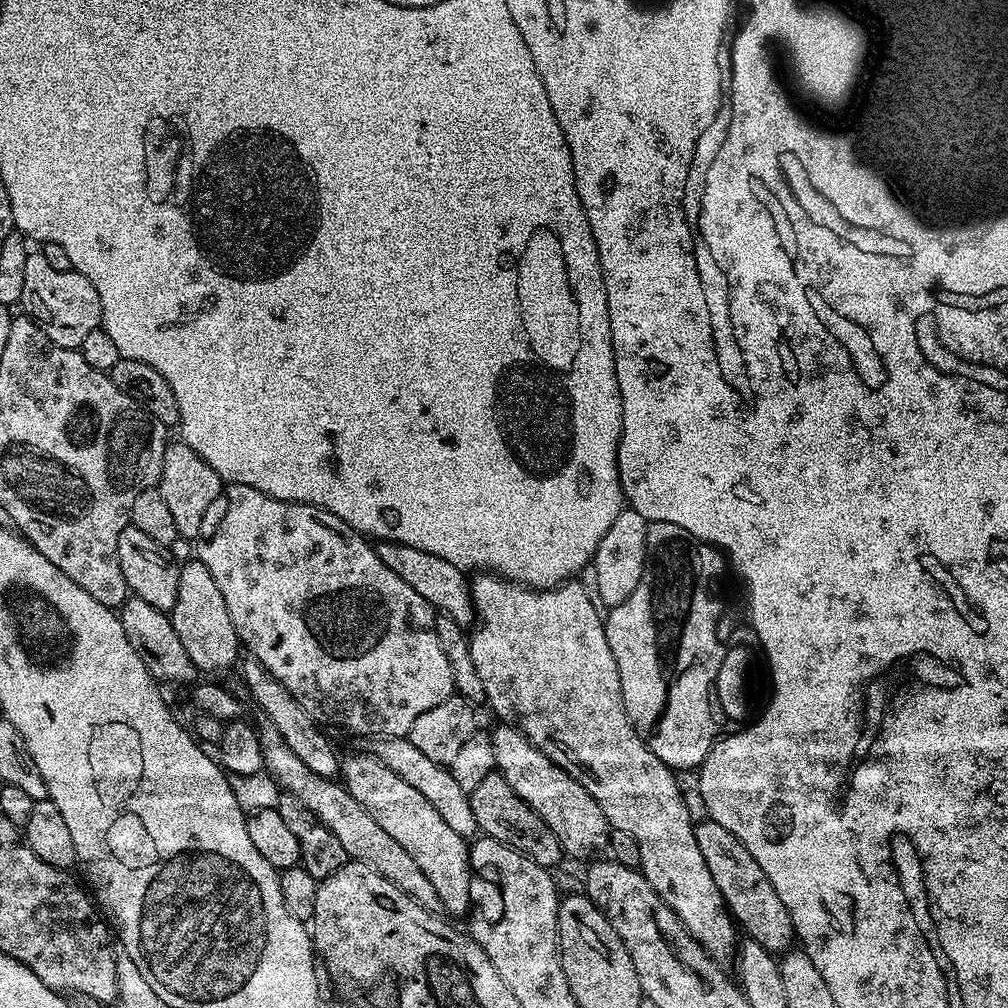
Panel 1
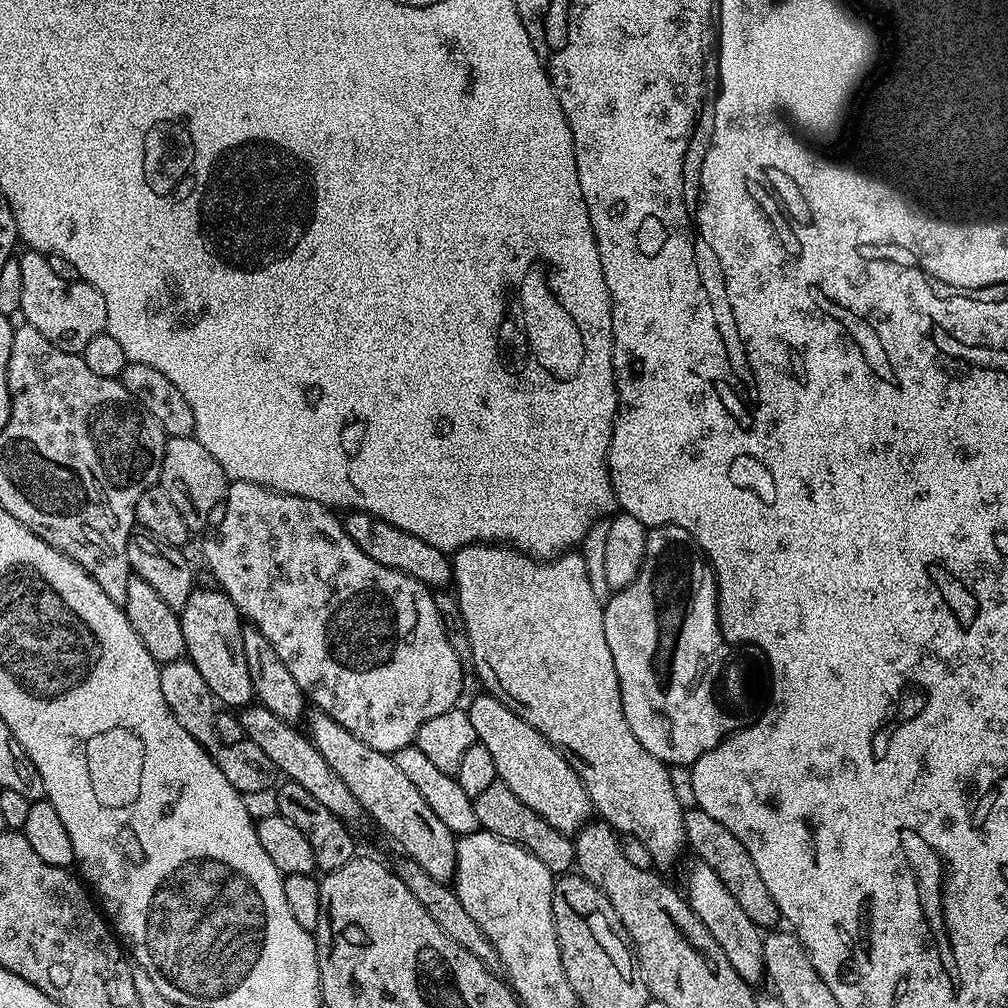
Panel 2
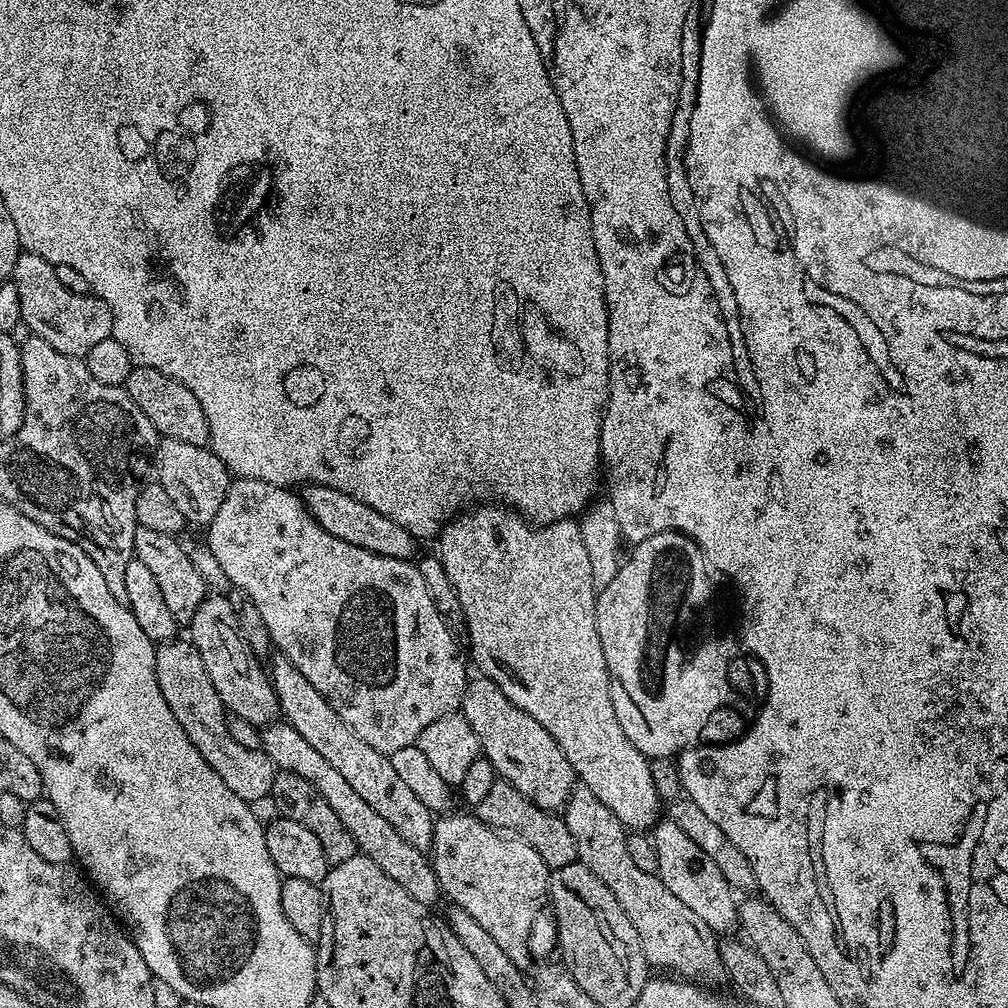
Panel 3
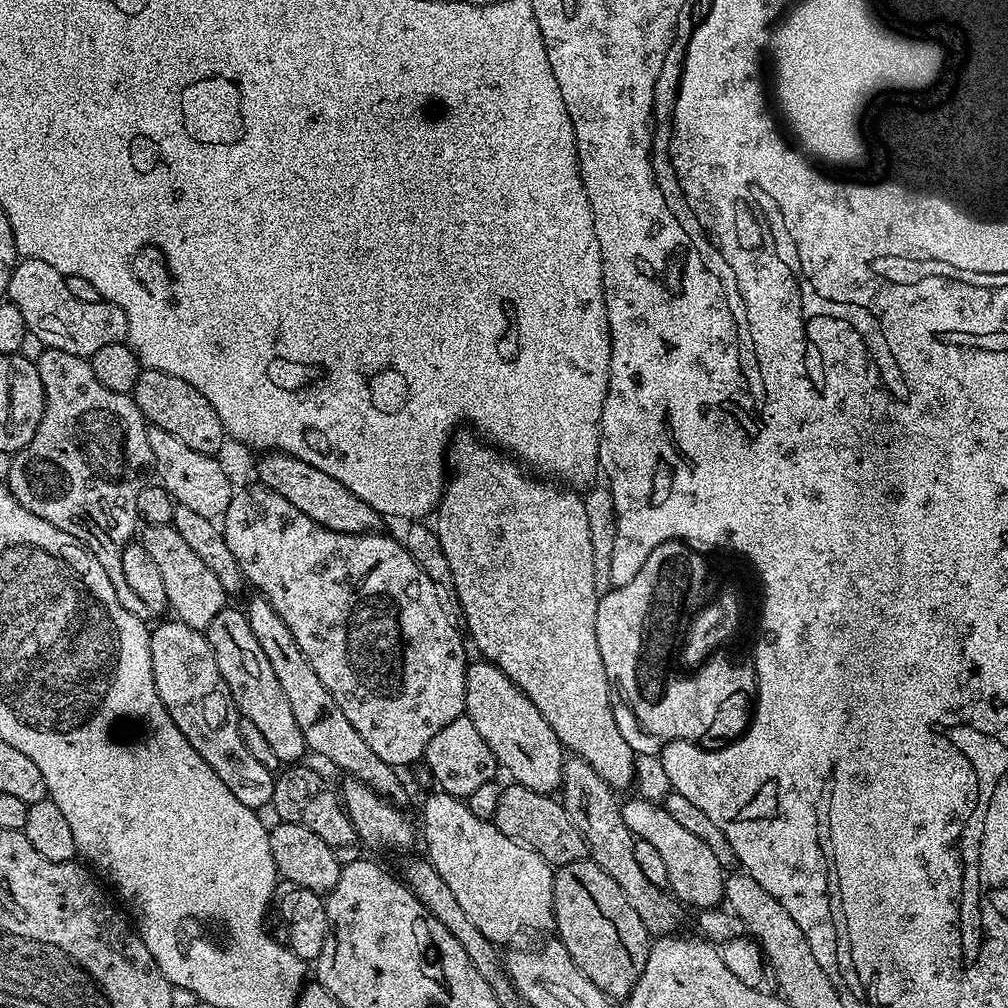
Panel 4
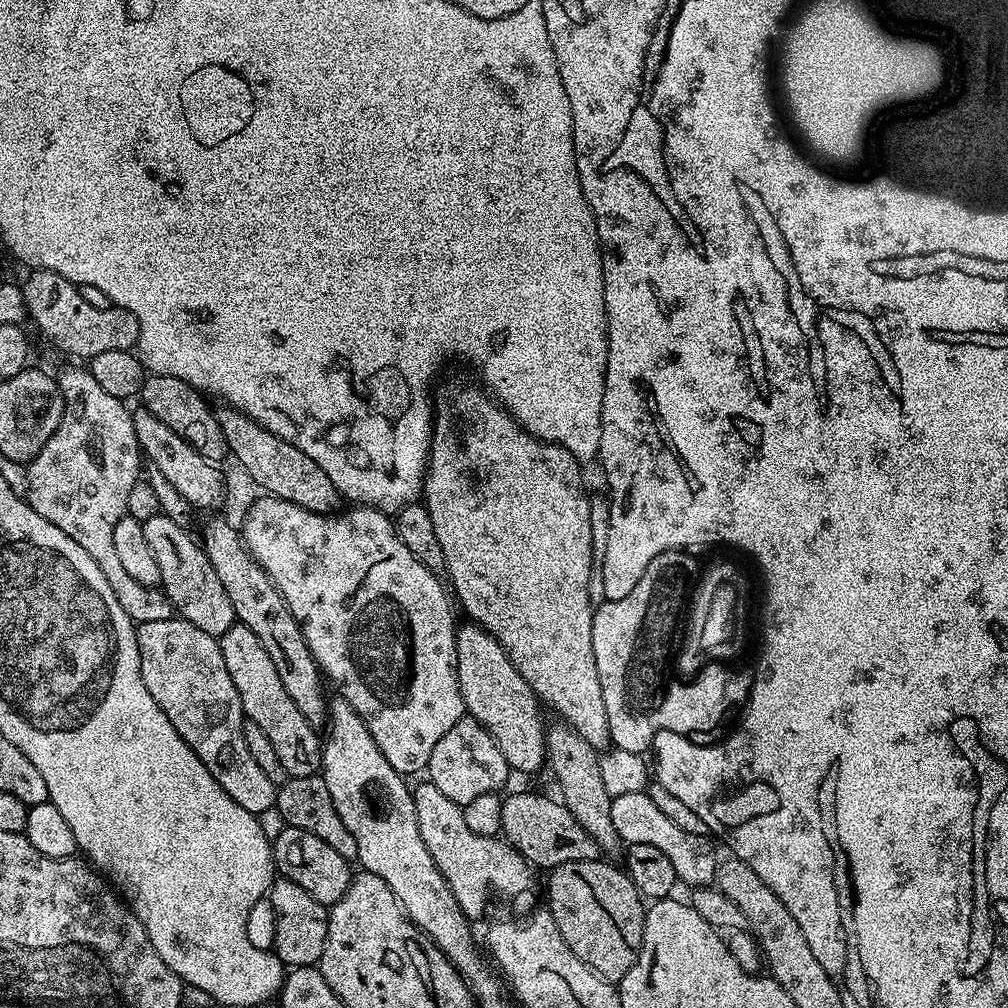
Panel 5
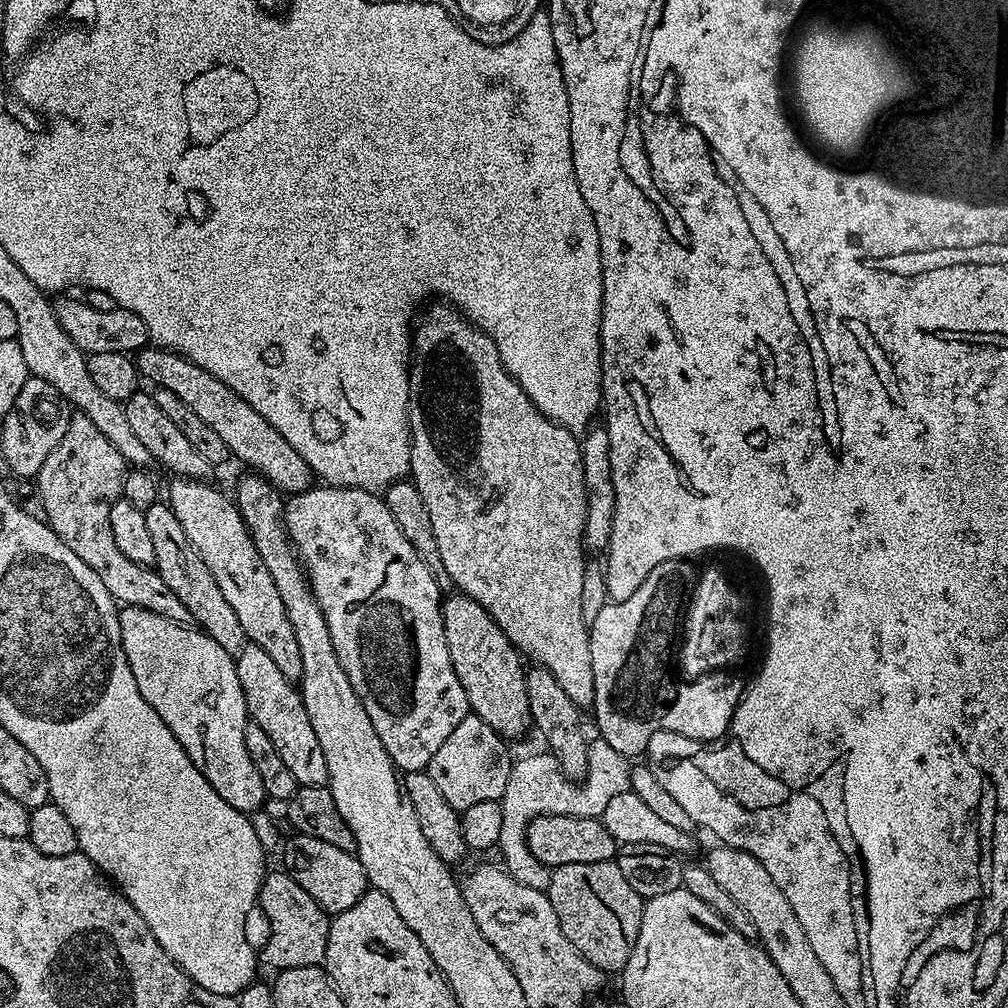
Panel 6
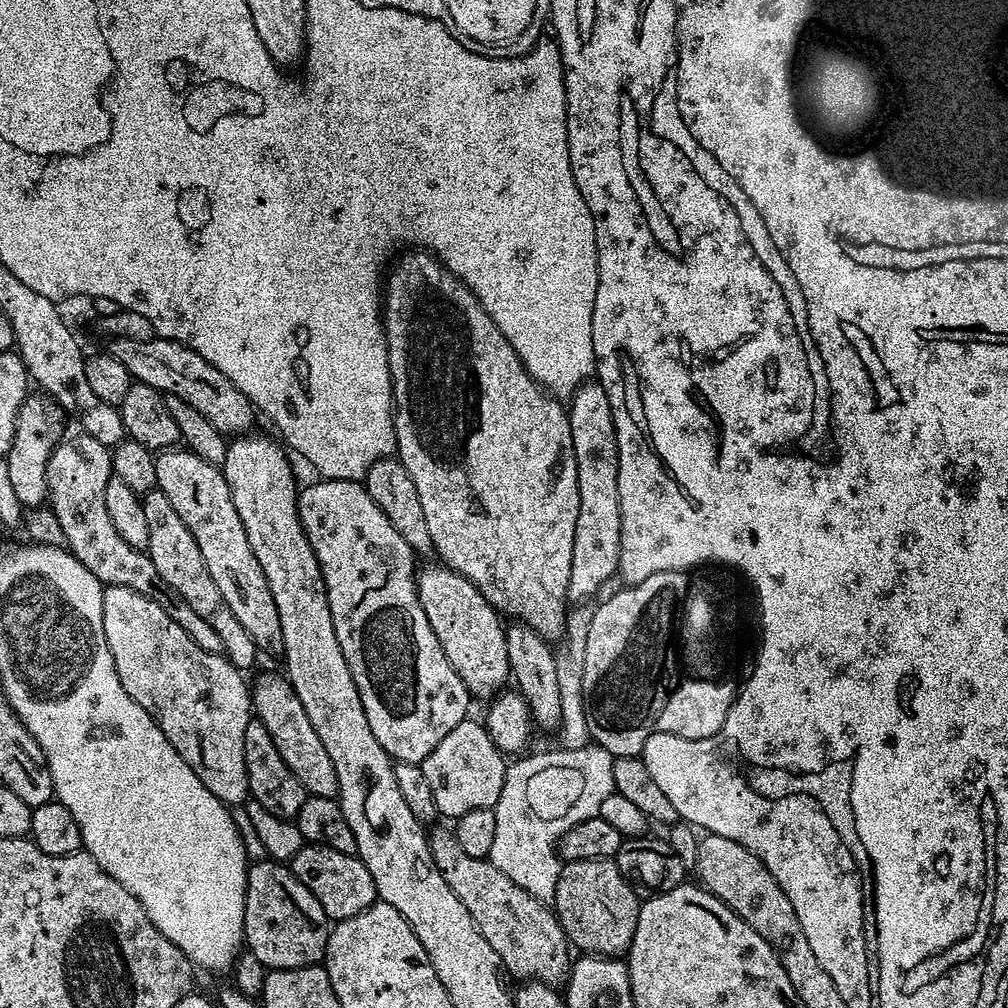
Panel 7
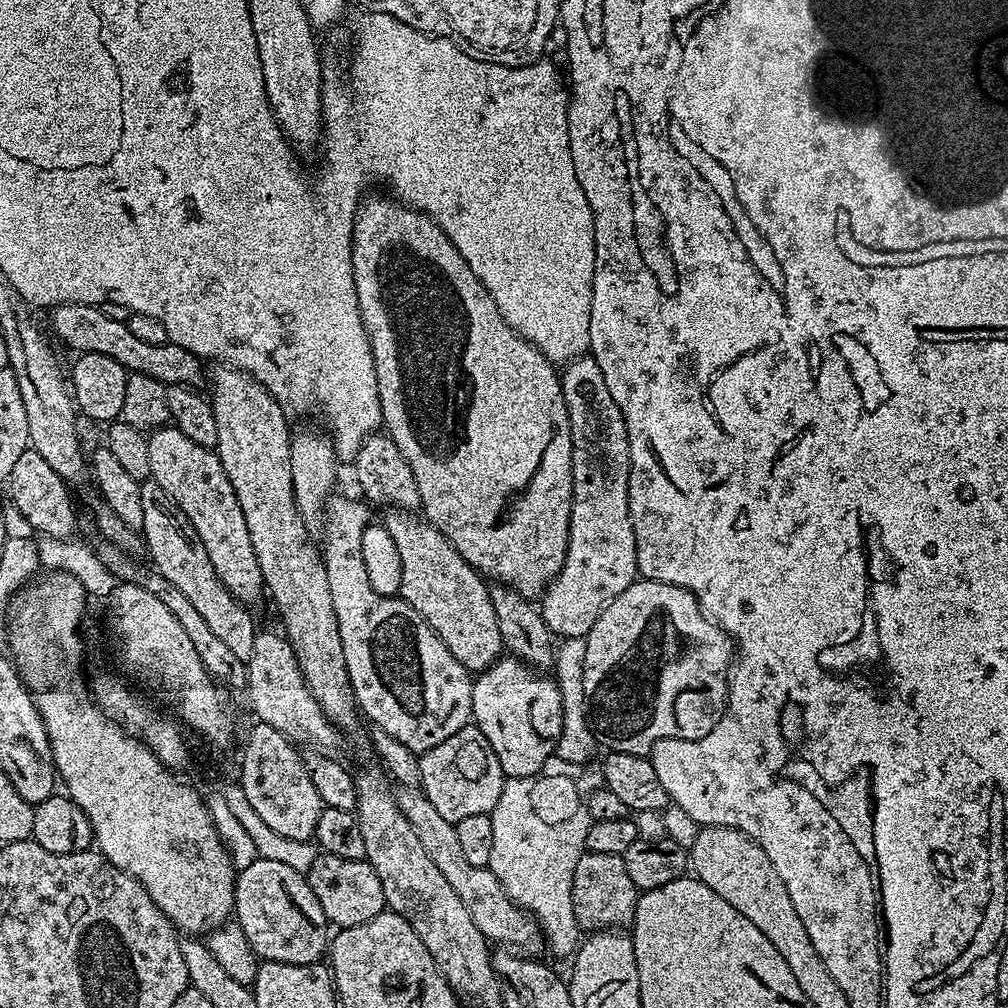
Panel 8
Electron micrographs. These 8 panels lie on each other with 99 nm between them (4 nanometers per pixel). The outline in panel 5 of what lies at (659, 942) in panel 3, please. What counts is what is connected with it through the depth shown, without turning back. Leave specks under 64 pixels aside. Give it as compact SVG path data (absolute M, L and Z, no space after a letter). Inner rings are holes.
M563 722L549 723L544 733L544 746L546 749L546 764L552 767L552 776L560 783L559 799L582 822L582 830L594 838L600 847L601 853L621 851L622 841L614 830L613 819L610 818L612 795L606 790L606 782L602 782L600 769L601 753L578 730L574 730Z

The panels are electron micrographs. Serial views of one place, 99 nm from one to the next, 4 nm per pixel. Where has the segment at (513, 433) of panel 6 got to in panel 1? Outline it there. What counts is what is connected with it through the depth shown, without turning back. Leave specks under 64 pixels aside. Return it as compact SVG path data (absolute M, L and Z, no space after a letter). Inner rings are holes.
M481 571L471 577L472 607L476 609L478 623L470 632L470 658L474 658L474 666L482 678L482 686L486 686L486 704L492 707L500 715L499 719L505 724L518 725L524 737L535 748L542 750L546 758L550 758L559 768L566 770L576 781L584 787L602 806L602 814L606 814L609 825L618 830L626 830L638 841L638 850L642 850L642 862L639 871L644 873L646 882L654 886L654 890L678 914L678 918L686 926L686 930L705 948L717 962L730 961L737 955L738 949L738 925L729 912L718 886L714 886L714 877L706 866L706 858L702 858L702 850L698 850L694 817L680 793L681 781L677 773L664 765L661 760L648 748L648 741L640 737L636 727L630 722L626 714L626 706L622 698L622 682L618 678L618 662L614 662L614 654L610 654L610 642L606 642L604 633L604 620L600 619L593 603L586 598L586 593L578 582L565 582L557 584L555 588L541 588L539 590L529 588L526 584L517 584L515 580L506 580L503 576L497 576L490 572Z

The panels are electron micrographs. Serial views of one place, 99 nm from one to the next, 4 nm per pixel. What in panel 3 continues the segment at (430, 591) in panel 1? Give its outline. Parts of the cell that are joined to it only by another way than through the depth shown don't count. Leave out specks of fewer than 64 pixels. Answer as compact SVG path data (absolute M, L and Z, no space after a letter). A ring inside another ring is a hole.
M303 485L302 499L309 514L318 522L318 526L322 526L322 530L326 530L326 534L334 534L334 538L342 538L342 542L350 542L350 546L362 546L362 550L370 550L379 556L399 560L412 560L417 555L418 541L410 534L410 530L398 526L394 518L386 518L386 514L378 514L378 510L366 506L366 502L358 502L358 498L350 498L350 494L342 494L342 490L334 490L334 486Z

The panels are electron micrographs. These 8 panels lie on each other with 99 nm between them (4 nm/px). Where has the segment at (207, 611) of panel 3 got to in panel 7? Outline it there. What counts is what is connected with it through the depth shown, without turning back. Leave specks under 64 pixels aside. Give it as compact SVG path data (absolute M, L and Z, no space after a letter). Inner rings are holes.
M264 672L256 681L251 681L250 691L255 719L260 720L266 730L270 730L270 738L274 738L278 754L282 754L282 762L286 762L294 778L302 782L305 793L322 798L335 797L338 793L338 773L334 770L334 762L330 762L330 754L326 754L322 747L310 717L306 715L302 702L298 702L298 694L294 694L287 675Z

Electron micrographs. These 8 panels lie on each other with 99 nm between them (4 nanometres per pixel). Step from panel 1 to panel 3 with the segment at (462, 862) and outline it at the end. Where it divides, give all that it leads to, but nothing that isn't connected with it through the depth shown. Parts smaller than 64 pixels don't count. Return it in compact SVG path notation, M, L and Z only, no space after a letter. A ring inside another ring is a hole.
M279 654L273 655L271 660L270 675L280 702L280 716L350 782L355 793L375 813L382 814L411 846L427 853L432 847L434 813L422 806L422 802L418 802L418 794L414 794L414 790L402 782L401 776L394 771L391 759L385 753L374 750L374 746L366 746L366 742L354 734L350 725L338 718L334 706L330 706L330 702L326 702L326 698L322 698L322 694L318 694L310 682L306 682L302 670L298 670L294 662Z

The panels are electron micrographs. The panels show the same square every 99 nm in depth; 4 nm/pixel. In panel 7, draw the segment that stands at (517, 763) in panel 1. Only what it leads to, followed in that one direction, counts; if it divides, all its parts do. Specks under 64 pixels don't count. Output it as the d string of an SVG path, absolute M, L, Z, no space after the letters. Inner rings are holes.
M421 567L416 589L422 602L422 610L426 610L430 630L438 634L438 642L442 642L442 650L450 666L454 666L458 678L462 678L462 682L467 686L469 697L476 699L477 696L484 700L483 702L491 701L505 687L503 684L510 680L505 625L500 624L501 613L497 612L490 602L486 602L484 595L466 577L453 568Z

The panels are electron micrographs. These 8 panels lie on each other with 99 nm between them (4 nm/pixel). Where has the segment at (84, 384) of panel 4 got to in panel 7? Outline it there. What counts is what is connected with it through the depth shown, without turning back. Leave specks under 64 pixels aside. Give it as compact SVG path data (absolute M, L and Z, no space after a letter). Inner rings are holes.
M77 434L73 440L68 439L61 439L60 443L56 445L50 462L46 466L47 503L50 505L51 512L58 518L58 526L62 526L62 534L68 551L76 556L78 562L82 562L82 566L86 566L86 570L90 570L90 574L94 574L94 578L98 578L101 584L126 586L130 590L142 594L142 598L150 598L154 602L158 602L158 606L162 606L162 610L166 610L166 614L170 614L170 618L174 618L174 622L178 622L178 626L182 626L182 630L186 630L186 634L190 634L190 638L194 638L194 642L198 642L198 646L202 646L202 650L223 653L224 647L218 639L218 633L186 603L186 598L182 598L182 594L178 594L178 590L174 590L174 586L170 586L170 582L166 582L166 578L162 578L162 574L158 574L147 551L129 546L119 536L118 530L114 530L114 522L110 522L110 514L106 510L106 482L110 482L113 475L112 453L109 448L102 446L102 442L94 442L94 438L83 434Z

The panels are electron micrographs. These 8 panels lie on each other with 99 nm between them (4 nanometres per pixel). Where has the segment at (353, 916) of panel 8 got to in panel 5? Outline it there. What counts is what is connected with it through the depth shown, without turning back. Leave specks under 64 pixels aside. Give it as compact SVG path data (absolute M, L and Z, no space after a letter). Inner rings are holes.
M285 827L278 836L272 840L272 862L275 871L283 879L302 886L310 898L314 898L319 904L331 906L337 904L346 894L354 875L350 867L350 861L342 858L342 854L337 854L331 846L326 846L322 838L314 838L306 830Z

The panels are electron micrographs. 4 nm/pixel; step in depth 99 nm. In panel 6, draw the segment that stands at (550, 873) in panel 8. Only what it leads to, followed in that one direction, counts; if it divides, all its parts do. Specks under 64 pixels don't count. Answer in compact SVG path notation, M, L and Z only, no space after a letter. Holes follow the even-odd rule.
M596 738L588 745L588 772L584 775L582 782L573 782L564 775L564 771L558 766L558 762L553 758L552 753L547 750L536 752L533 756L524 756L517 759L510 770L510 778L506 782L504 797L500 799L502 806L502 838L498 845L498 852L504 855L502 867L522 886L530 886L539 892L545 891L548 887L549 869L545 868L538 858L534 858L528 849L528 843L524 837L524 831L528 829L528 824L536 816L594 816L600 818L603 810L609 805L610 798L617 797L618 794L627 792L630 789L630 767L629 757L618 754L610 742Z

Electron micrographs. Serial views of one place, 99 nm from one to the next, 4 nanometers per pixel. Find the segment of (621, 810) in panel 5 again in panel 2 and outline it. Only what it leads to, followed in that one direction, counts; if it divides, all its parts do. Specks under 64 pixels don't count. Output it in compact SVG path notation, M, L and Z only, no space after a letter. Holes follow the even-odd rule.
M697 860L693 861L692 864L686 876L685 899L694 912L698 914L698 918L706 926L707 932L713 934L715 941L722 947L722 952L726 954L727 961L730 962L732 970L747 984L753 986L759 985L758 982L760 980L763 981L766 976L764 936L761 929L754 922L751 922L750 918L746 915L746 910L743 910L742 906L735 901L731 896L730 890L726 889L718 874L710 866L706 866L705 863Z

